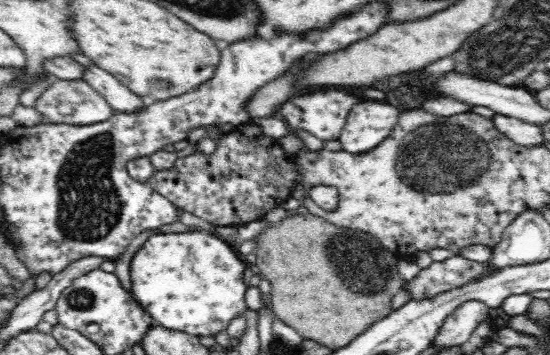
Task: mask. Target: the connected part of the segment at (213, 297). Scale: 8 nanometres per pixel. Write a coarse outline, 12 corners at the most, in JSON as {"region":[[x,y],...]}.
{"region":[[205,231],[156,234],[132,294],[164,328],[214,336],[245,312],[242,262]]}

